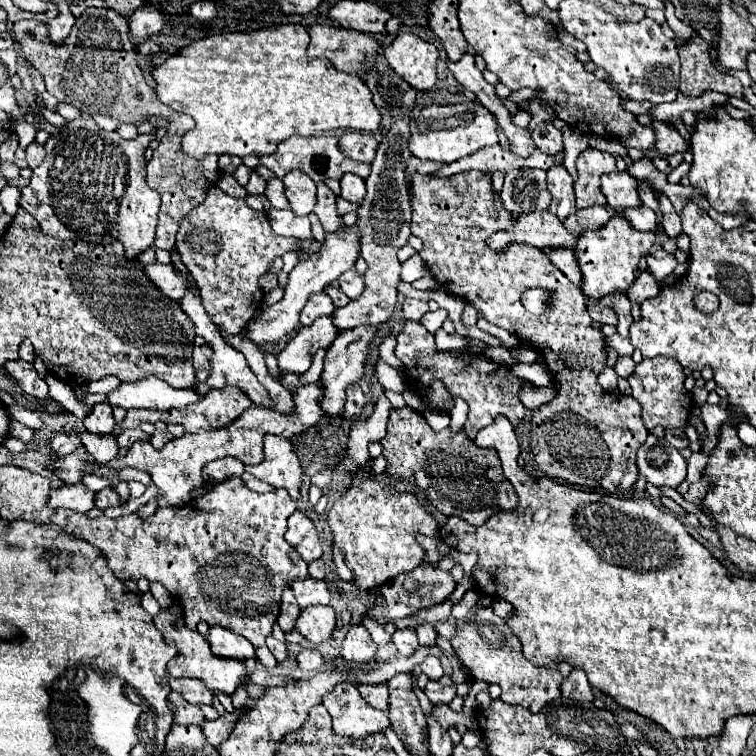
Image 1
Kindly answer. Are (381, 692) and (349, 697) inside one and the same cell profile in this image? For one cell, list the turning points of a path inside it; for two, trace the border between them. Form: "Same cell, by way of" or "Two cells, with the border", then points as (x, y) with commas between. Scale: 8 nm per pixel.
Two cells, with the border (357, 686), (357, 689), (359, 690), (361, 697), (365, 699), (365, 701), (367, 701), (369, 705), (372, 705), (375, 709), (388, 712)

